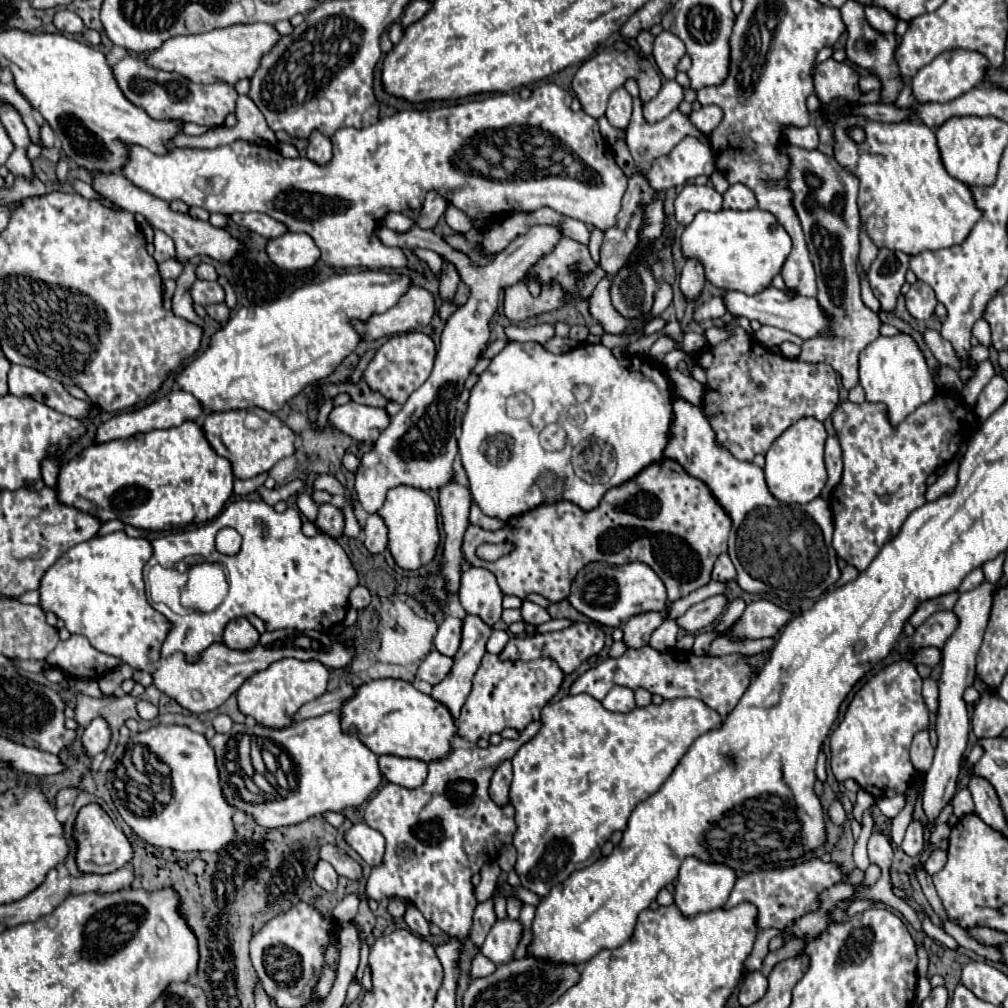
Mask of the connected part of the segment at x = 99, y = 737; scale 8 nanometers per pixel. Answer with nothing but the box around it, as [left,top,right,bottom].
[82,718,110,756]

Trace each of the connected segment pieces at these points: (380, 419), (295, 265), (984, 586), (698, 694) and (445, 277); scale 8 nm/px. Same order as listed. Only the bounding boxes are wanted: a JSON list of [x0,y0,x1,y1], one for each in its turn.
[[328,402,390,444],[266,234,320,270],[922,582,994,832],[570,646,752,716],[440,262,460,300]]

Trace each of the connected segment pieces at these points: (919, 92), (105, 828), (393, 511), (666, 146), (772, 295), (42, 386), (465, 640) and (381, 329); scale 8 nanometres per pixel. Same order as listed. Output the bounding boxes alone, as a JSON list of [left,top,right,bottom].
[[912,52,990,104],[74,804,132,874],[378,486,440,570],[626,80,708,170],[724,286,830,340],[8,364,92,420],[432,616,492,718],[354,286,436,340]]

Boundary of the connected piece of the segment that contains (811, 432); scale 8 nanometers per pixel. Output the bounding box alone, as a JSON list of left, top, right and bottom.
[766,418,826,504]

